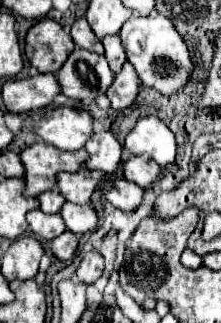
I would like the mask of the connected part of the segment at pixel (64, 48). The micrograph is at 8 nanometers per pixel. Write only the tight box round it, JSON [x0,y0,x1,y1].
[25,19,73,73]

